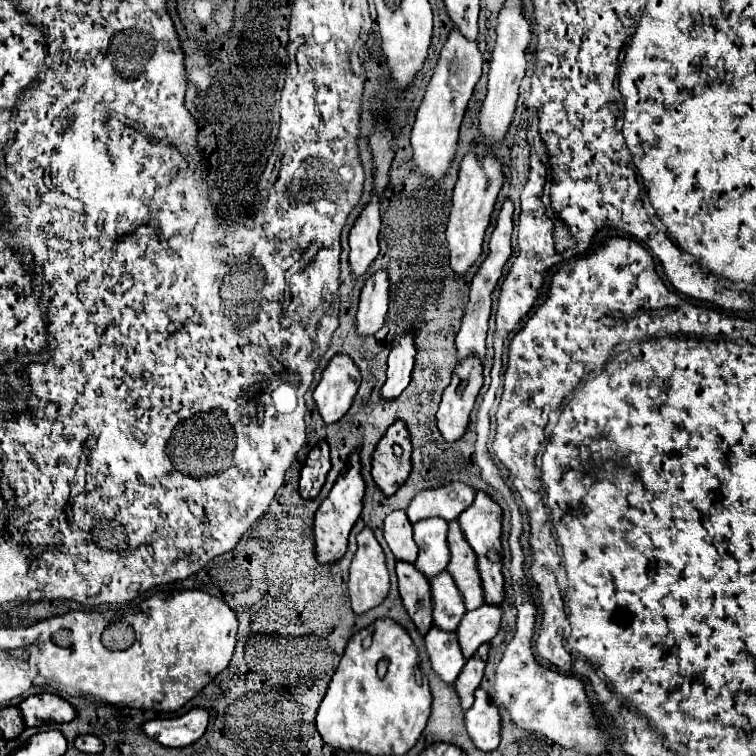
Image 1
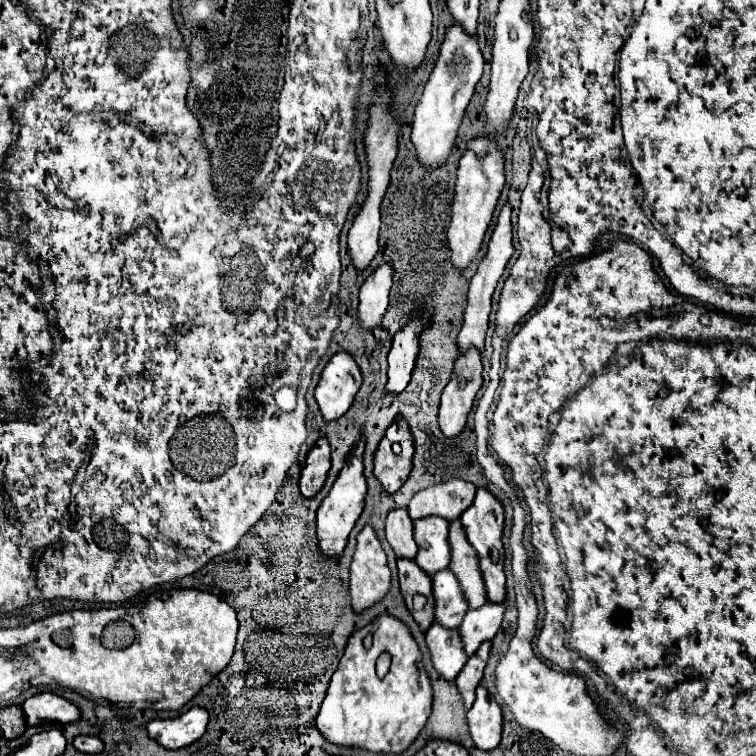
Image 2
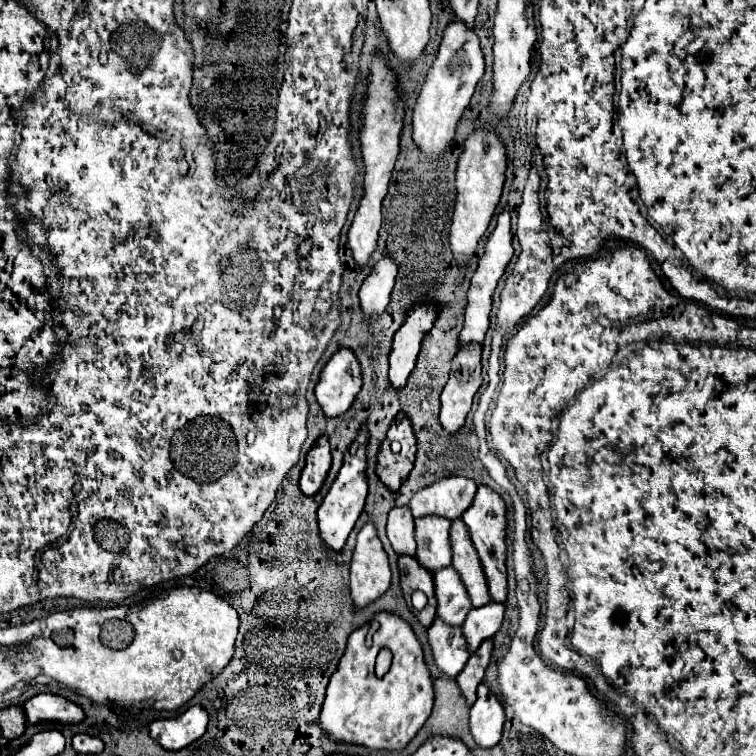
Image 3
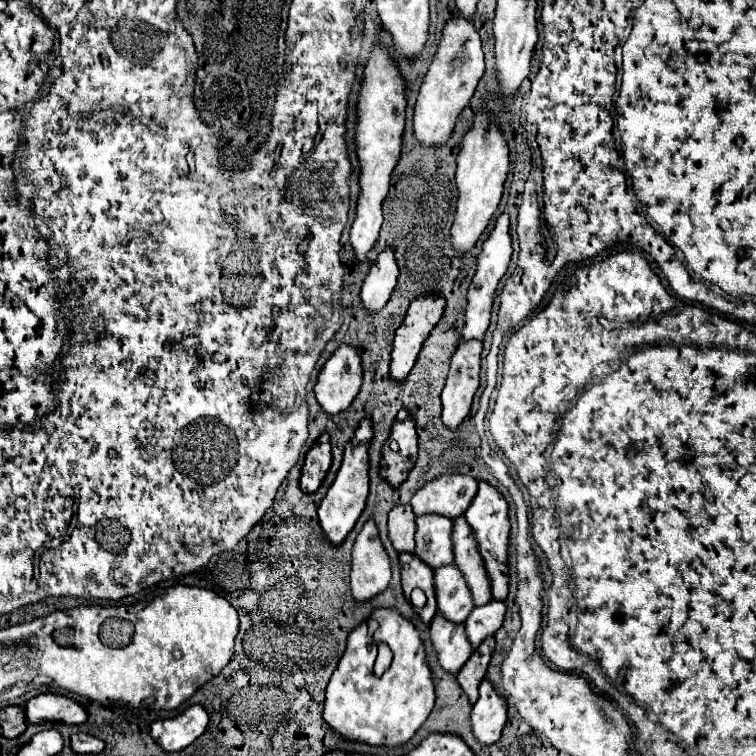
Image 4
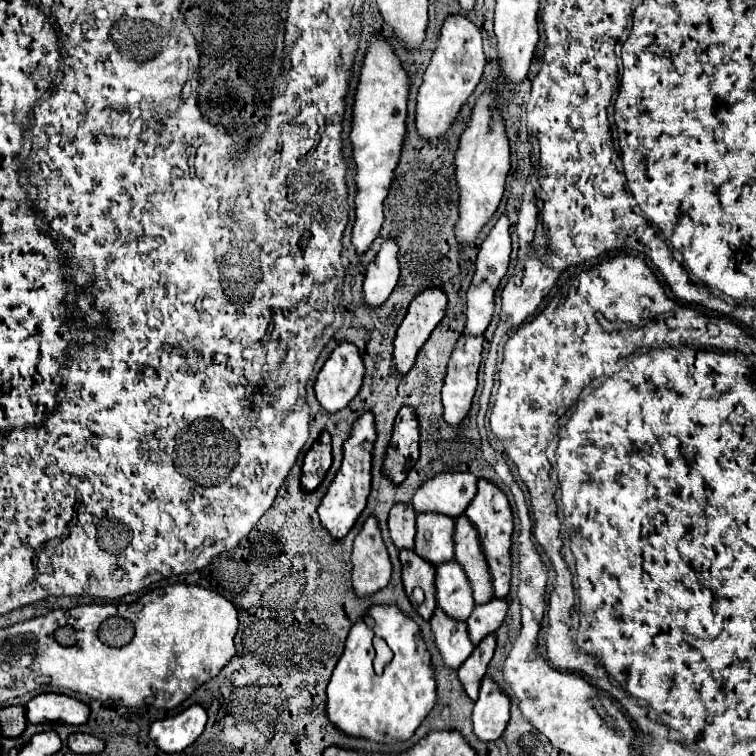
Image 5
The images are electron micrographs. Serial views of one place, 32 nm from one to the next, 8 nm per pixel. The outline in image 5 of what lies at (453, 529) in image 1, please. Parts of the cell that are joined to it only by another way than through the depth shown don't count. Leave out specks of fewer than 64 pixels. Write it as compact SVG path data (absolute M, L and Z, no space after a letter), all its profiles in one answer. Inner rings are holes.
M466 516L456 518L454 528L454 558L468 576L474 590L474 602L486 604L492 600L492 580L488 580L488 564L480 556L480 544L476 544L476 530L468 524Z

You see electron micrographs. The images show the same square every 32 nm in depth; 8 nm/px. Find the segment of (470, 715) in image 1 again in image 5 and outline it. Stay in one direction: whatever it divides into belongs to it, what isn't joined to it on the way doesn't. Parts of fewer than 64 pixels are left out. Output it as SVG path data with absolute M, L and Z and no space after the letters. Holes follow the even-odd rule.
M484 676L480 686L480 696L474 704L472 722L474 722L474 734L482 742L494 742L502 736L508 718L510 718L510 700L506 694L502 694L488 676Z

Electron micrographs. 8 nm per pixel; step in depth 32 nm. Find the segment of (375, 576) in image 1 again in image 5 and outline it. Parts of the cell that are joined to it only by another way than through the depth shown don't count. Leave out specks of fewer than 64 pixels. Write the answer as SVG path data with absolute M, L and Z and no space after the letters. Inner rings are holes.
M370 516L366 522L364 522L364 528L360 530L360 534L356 536L354 540L354 550L352 550L352 588L354 588L354 594L358 598L366 598L366 596L372 596L376 594L378 590L386 588L386 584L390 582L390 558L388 558L388 552L386 552L386 546L382 542L382 536L380 536L380 528L378 528L378 522L374 516Z

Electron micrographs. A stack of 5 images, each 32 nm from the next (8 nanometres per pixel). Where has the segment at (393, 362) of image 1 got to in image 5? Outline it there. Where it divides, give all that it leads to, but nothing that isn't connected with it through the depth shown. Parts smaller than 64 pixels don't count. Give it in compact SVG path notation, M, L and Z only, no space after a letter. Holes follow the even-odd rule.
M438 288L422 292L416 296L416 300L412 300L394 340L394 370L400 376L404 376L414 366L418 350L444 318L444 312L446 296Z

